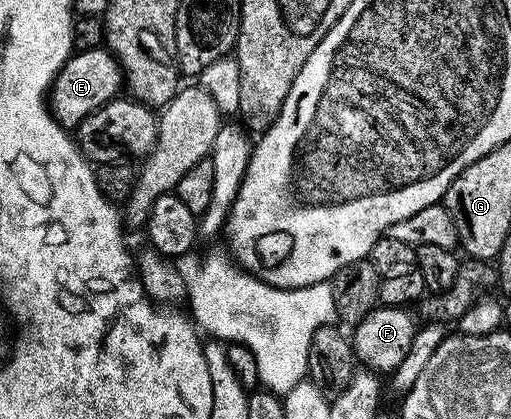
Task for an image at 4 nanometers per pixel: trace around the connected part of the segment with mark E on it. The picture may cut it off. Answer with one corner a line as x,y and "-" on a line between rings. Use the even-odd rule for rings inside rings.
99,47
92,50
77,50
67,59
62,70
56,75
54,84
50,86
50,112
62,124
63,129
74,131
81,121
92,115
92,111
104,107
104,103
115,100
123,89
122,68
109,49

